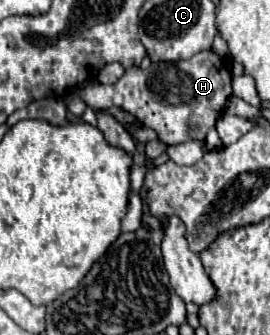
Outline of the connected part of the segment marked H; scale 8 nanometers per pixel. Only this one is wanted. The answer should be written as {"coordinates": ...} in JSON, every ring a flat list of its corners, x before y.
{"coordinates":[[202,51,186,61,152,63,148,69,126,69,126,73,112,85,86,83,78,87,80,97,92,109,120,107,134,115,138,123,154,129,164,145,180,145,186,141,204,143,208,129,216,125,222,109,232,95,232,75,228,67,212,53]]}

